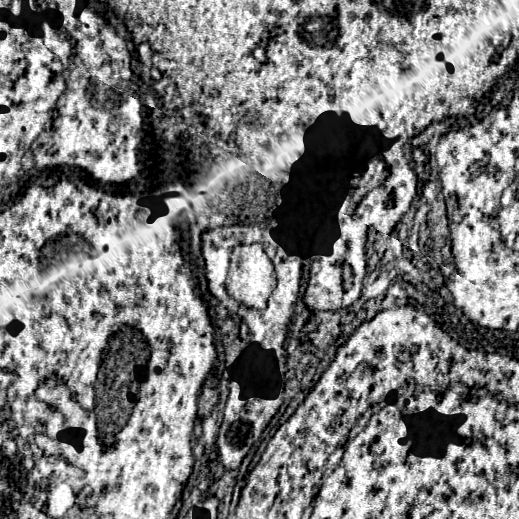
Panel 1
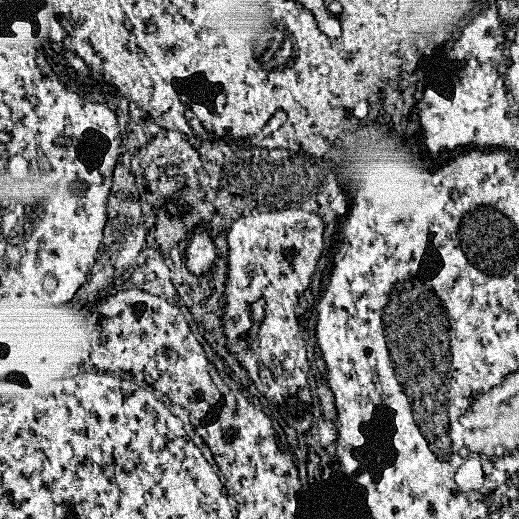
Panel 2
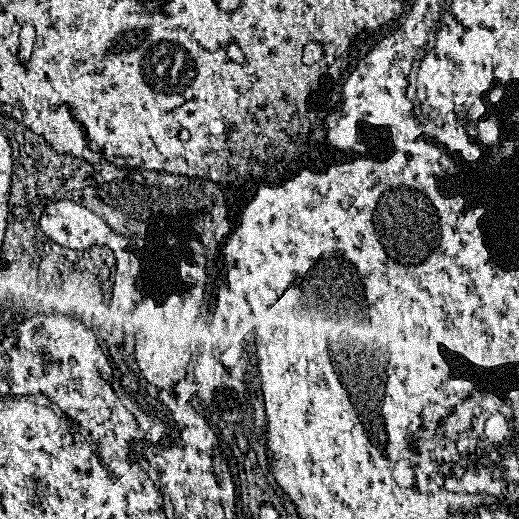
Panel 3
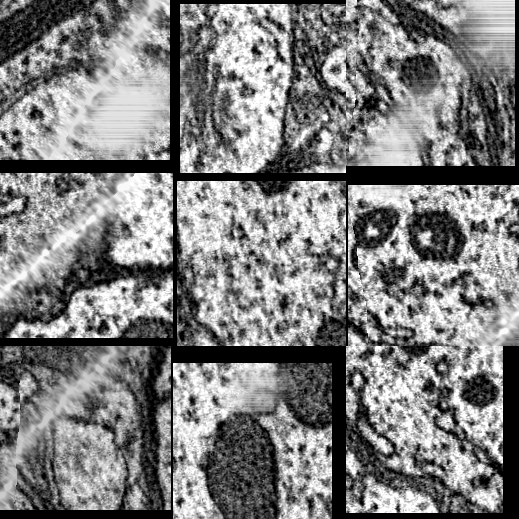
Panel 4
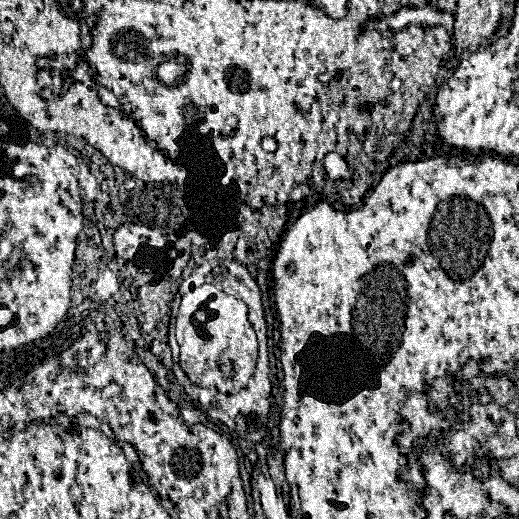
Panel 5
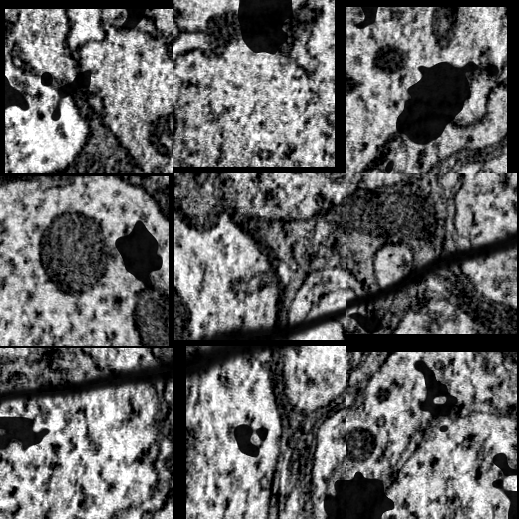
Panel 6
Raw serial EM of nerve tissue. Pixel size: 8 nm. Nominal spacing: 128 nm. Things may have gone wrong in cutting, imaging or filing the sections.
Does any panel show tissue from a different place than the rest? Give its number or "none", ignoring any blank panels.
none

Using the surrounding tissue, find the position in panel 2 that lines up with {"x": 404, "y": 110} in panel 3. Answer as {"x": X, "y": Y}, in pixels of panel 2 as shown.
{"x": 510, "y": 94}

